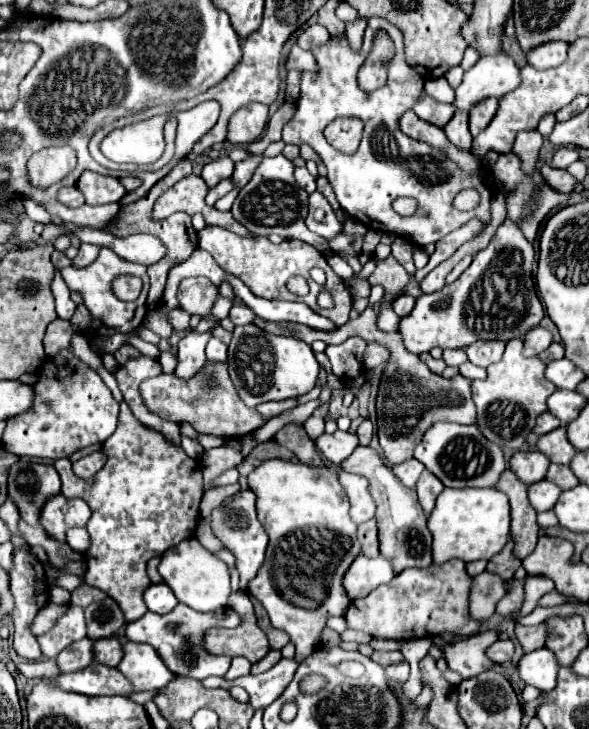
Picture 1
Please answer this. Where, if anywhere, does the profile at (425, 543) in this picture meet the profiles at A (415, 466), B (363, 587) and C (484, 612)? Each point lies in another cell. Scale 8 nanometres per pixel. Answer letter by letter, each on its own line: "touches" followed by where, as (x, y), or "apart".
A: touches (400, 480)
B: touches (390, 561)
C: apart

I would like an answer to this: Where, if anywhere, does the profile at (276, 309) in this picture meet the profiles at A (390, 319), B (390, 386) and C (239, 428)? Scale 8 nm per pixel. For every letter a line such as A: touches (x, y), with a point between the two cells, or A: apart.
A: apart
B: touches (327, 329)
C: apart

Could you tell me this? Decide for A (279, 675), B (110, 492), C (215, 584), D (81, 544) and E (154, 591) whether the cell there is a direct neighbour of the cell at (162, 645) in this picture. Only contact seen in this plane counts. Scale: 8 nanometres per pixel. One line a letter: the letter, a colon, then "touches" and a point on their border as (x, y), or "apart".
A: touches (212, 675)
B: touches (138, 618)
C: touches (200, 610)
D: apart
E: touches (164, 613)

